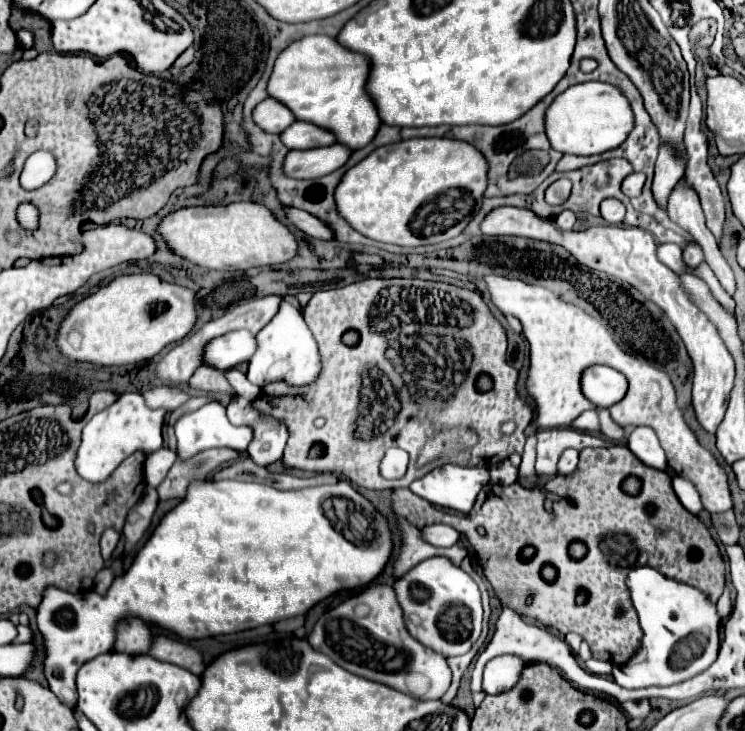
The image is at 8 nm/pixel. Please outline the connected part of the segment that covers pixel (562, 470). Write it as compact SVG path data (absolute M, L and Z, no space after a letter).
M566 449L558 461L558 473L560 475L568 475L576 469L578 465L578 451L576 449Z

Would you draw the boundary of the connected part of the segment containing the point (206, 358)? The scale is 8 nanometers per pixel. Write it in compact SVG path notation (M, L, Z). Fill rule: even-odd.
M230 331L222 337L212 339L202 353L202 363L212 365L220 371L232 369L250 357L256 351L256 339L248 331Z

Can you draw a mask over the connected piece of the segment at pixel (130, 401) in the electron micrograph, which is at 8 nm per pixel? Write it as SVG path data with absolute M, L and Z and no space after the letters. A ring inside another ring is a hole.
M124 393L112 407L96 413L82 431L82 443L76 457L76 471L88 481L104 481L108 475L132 453L142 451L150 455L163 446L161 427L164 424L164 409L152 409L144 405L140 393Z

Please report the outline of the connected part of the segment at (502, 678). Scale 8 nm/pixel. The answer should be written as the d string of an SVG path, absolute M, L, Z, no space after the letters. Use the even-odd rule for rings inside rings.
M500 655L488 661L483 671L482 689L490 695L498 695L512 689L516 681L520 681L520 673L524 665L526 663L520 661L520 657L512 657L512 655Z

